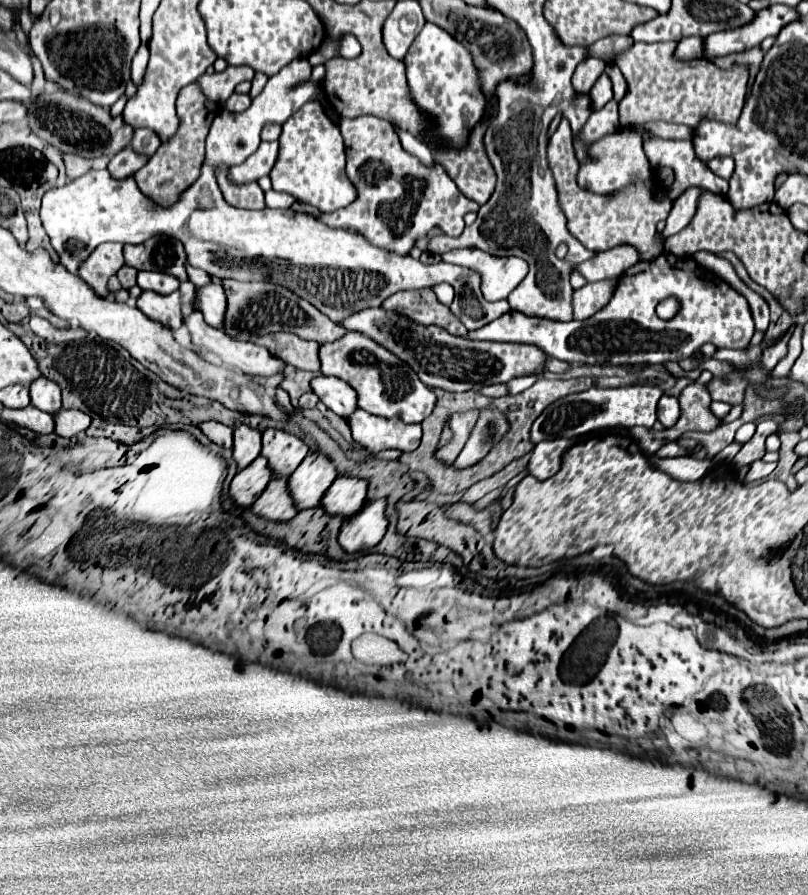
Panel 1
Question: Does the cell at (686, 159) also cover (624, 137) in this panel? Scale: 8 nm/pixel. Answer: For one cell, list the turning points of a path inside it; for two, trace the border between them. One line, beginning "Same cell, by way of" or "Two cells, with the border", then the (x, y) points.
Two cells, with the border (643, 140), (644, 153), (646, 154), (648, 161), (650, 162), (651, 168), (655, 170)

